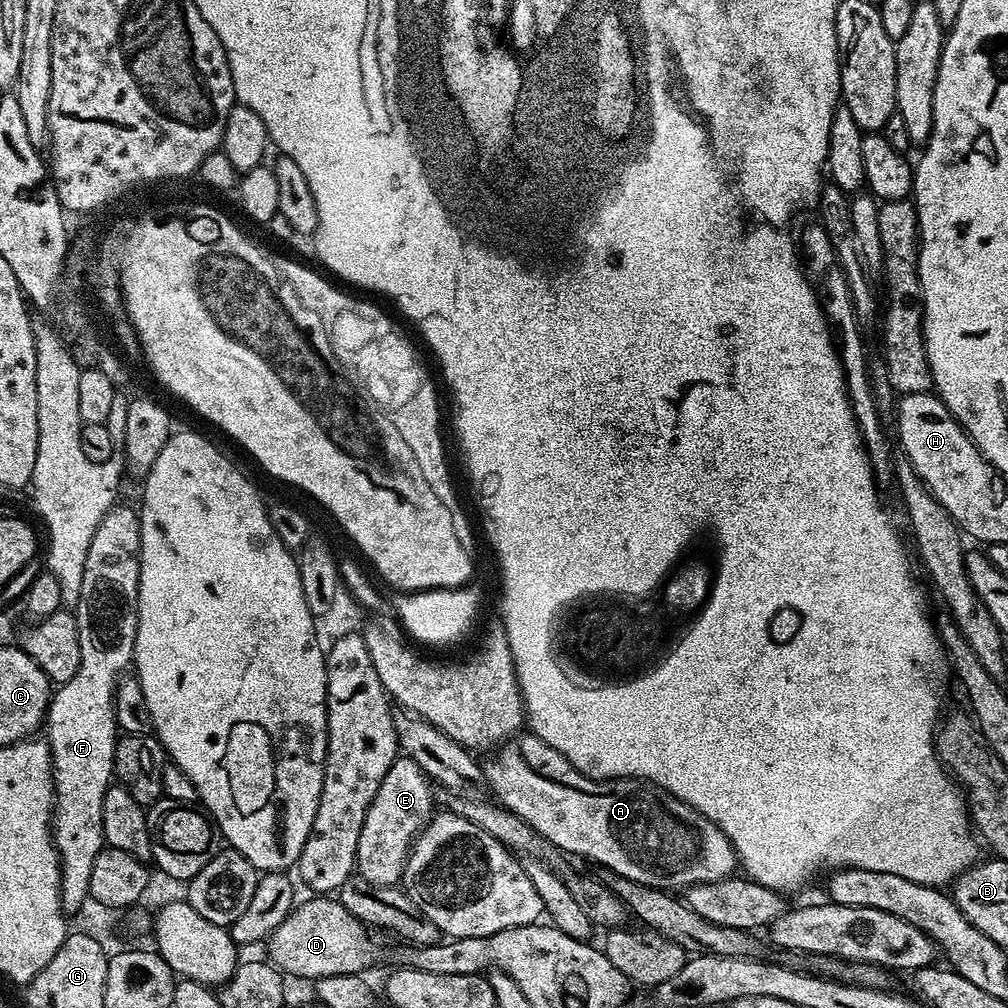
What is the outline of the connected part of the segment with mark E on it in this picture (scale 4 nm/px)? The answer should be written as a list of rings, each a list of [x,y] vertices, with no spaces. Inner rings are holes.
[[[399,755],[386,772],[374,800],[367,807],[362,831],[358,836],[357,873],[374,885],[397,885],[403,877],[412,841],[430,821],[433,812],[434,790],[431,781],[413,759]]]

